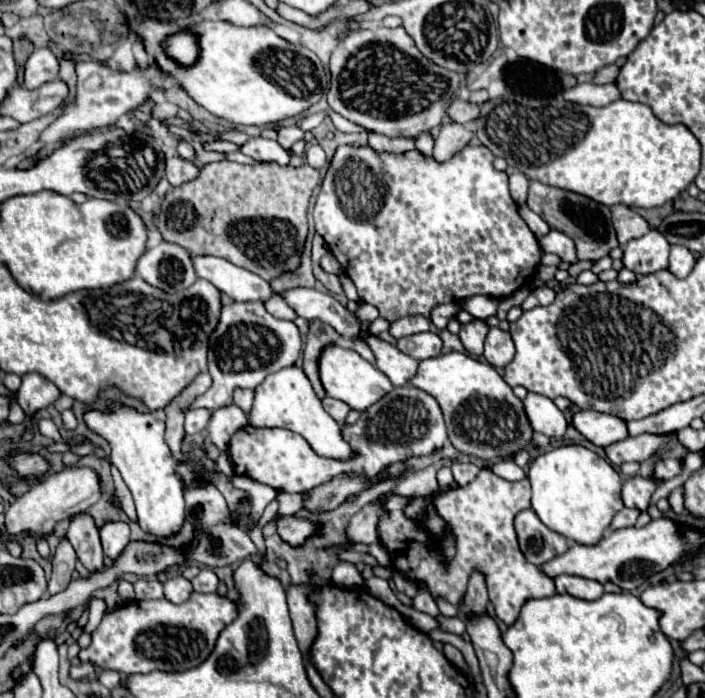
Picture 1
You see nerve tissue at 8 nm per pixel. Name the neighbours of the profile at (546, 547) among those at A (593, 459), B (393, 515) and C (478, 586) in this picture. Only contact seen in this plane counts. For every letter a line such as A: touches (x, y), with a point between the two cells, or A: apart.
A: touches (549, 527)
B: touches (518, 540)
C: apart

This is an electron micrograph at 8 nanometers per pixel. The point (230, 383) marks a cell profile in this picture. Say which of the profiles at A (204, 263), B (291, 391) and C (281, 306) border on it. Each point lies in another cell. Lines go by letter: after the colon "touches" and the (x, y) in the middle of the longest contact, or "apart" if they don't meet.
A: touches (249, 300)
B: touches (271, 373)
C: touches (274, 315)

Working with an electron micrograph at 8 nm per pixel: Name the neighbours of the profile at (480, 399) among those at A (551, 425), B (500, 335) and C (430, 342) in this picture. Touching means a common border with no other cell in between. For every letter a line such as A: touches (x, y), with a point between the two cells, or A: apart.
A: touches (526, 416)
B: touches (490, 364)
C: touches (430, 357)

